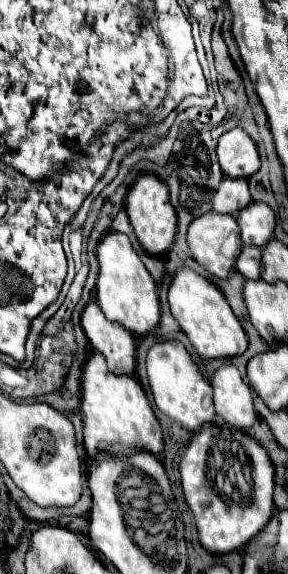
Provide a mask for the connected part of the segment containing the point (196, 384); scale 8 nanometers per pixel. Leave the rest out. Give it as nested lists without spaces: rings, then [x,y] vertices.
[[[179,341],[155,343],[147,353],[147,377],[153,391],[155,405],[167,417],[175,419],[187,431],[199,431],[205,423],[215,419],[213,407],[213,389],[209,381],[201,375],[199,367],[193,363],[191,355]]]

